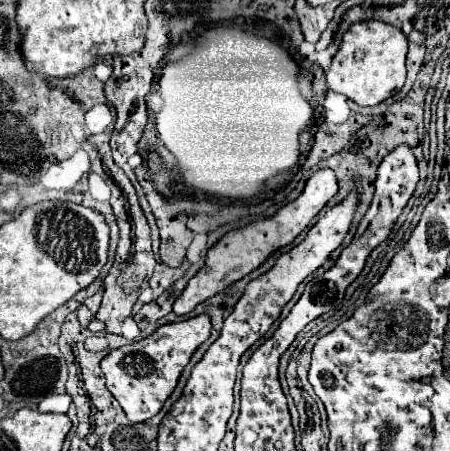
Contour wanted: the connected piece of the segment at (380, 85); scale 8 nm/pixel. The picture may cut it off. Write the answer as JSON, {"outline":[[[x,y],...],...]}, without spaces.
{"outline":[[[378,20],[356,22],[344,34],[336,56],[332,58],[332,66],[326,72],[328,88],[354,100],[358,106],[376,106],[402,90],[406,80],[406,54],[408,40],[400,28]]]}

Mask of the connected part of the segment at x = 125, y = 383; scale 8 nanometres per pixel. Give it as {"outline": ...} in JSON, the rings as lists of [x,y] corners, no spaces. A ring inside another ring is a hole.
{"outline":[[[208,314],[164,324],[148,338],[112,350],[102,360],[100,366],[106,376],[106,388],[120,402],[130,422],[146,422],[162,410],[164,402],[176,388],[184,366],[190,362],[190,356],[210,336],[210,328]]]}

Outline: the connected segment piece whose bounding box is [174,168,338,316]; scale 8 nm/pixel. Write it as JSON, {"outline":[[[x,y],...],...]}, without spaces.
{"outline":[[[328,168],[318,170],[308,178],[304,192],[294,202],[280,208],[272,218],[258,220],[258,222],[254,222],[254,224],[250,224],[250,226],[246,226],[242,230],[234,230],[234,232],[226,234],[216,246],[212,246],[208,250],[206,264],[188,282],[182,296],[174,302],[174,314],[178,314],[178,316],[190,314],[200,302],[224,292],[228,286],[232,286],[234,282],[238,282],[240,278],[244,278],[246,274],[250,274],[252,270],[262,266],[272,252],[288,246],[336,194],[338,194],[336,174],[332,170],[328,170]]]}

